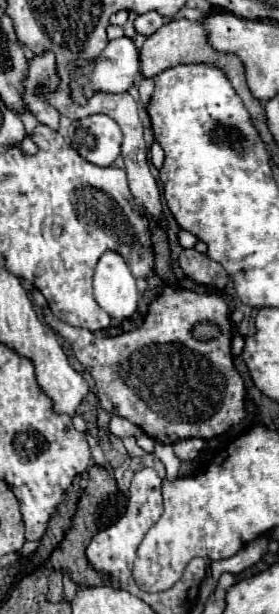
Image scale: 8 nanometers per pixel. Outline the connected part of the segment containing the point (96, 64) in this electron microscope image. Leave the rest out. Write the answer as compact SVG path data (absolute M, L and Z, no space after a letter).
M129 37L113 39L107 43L107 47L103 49L103 53L97 59L93 59L91 63L83 63L75 71L71 71L71 77L73 77L71 95L73 95L75 103L85 105L89 95L93 95L97 91L125 93L135 83L137 73L139 73L139 53L137 53L137 47L133 45L133 41Z

